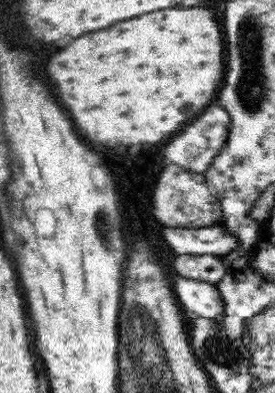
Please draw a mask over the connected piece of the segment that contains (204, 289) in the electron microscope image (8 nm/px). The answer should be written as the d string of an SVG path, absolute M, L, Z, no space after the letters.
M180 277L176 285L178 285L178 301L184 304L187 314L195 318L216 320L227 318L224 315L224 300L215 284Z

